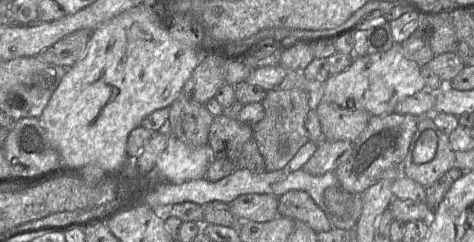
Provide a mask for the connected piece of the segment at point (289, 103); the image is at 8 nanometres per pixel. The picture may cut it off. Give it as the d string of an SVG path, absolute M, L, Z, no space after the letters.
M301 89L267 91L262 101L264 117L252 126L253 137L257 142L267 172L283 170L298 150L309 141L305 127L308 112L314 107L315 94Z

